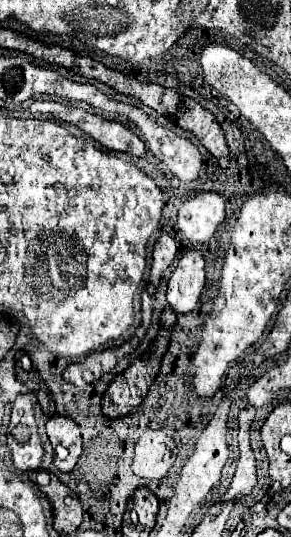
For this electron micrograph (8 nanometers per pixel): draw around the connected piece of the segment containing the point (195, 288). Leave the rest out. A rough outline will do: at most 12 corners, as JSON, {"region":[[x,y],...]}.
{"region":[[186,251],[168,279],[176,313],[198,305],[206,283],[204,257]]}

